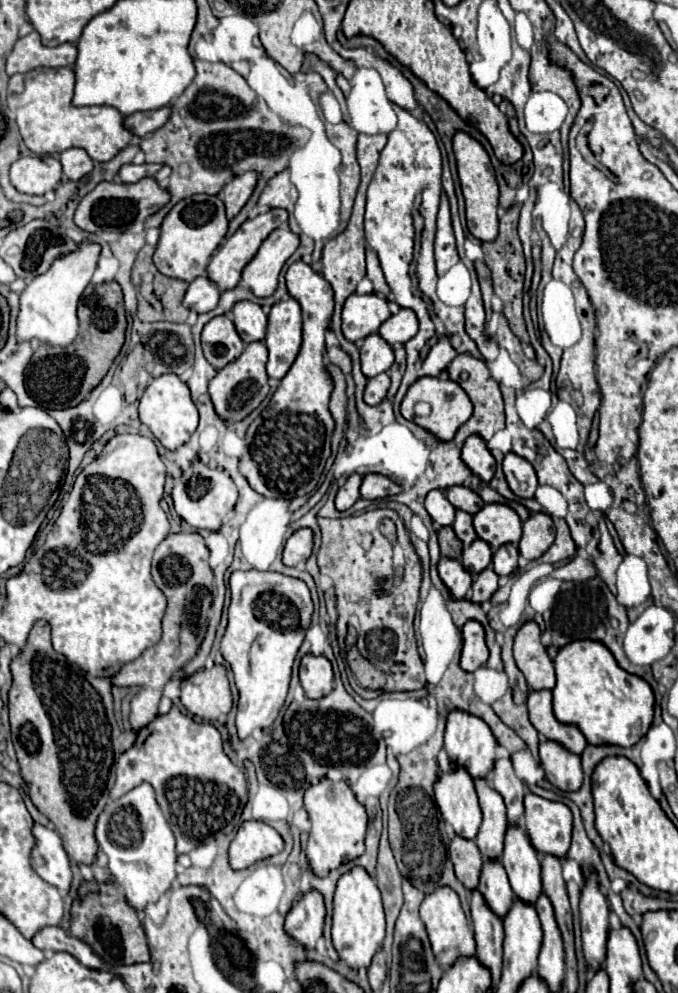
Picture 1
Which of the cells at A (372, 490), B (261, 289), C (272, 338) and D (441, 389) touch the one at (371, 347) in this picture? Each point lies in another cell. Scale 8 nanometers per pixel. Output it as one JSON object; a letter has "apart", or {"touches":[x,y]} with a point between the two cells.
{"A":"apart","B":"apart","C":"apart","D":"apart"}

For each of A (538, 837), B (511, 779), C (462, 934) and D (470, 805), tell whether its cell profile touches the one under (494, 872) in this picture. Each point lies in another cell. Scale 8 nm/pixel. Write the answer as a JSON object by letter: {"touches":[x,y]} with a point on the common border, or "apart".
{"A":"apart","B":"apart","C":"apart","D":"apart"}

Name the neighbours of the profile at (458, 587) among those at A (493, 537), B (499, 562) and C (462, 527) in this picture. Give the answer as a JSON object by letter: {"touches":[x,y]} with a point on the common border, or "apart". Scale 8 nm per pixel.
{"A":"apart","B":"apart","C":"apart"}

